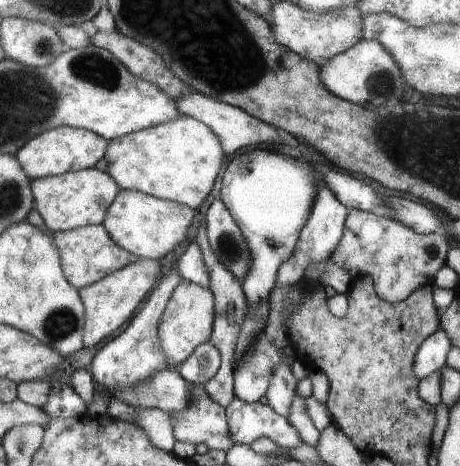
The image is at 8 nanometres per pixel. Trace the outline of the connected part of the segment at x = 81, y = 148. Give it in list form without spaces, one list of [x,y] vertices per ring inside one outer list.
[[[56,127],[28,140],[17,156],[24,172],[32,179],[63,175],[68,171],[92,168],[107,154],[111,142],[94,132],[74,127]]]

